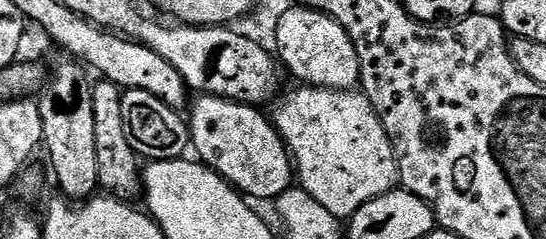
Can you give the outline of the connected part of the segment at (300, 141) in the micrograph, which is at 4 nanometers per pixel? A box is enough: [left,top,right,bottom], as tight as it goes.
[275,85,397,221]

